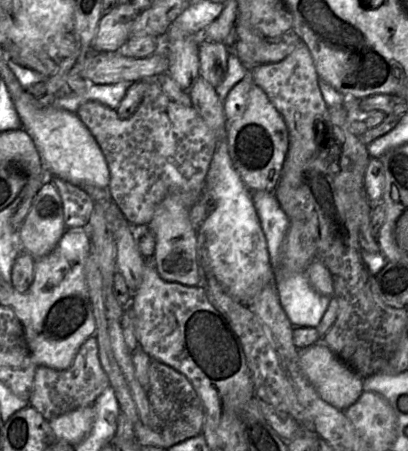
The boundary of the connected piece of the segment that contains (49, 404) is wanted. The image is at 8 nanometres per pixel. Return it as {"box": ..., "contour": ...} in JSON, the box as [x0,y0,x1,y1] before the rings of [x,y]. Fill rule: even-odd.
{"box":[29,335,109,421],"contour":[[[94,335],[83,343],[69,368],[55,370],[46,366],[38,366],[29,404],[46,420],[50,421],[79,408],[94,404],[109,384],[108,375],[102,368],[99,358],[98,340]]]}

